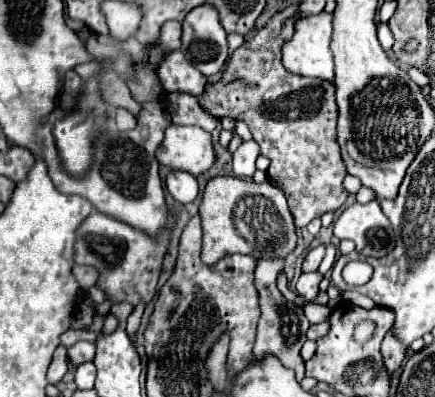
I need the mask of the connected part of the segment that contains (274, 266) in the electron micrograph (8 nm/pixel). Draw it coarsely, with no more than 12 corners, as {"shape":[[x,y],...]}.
{"shape":[[280,259],[254,271],[260,321],[254,355],[276,355],[304,379],[300,349],[310,327],[276,287]]}

